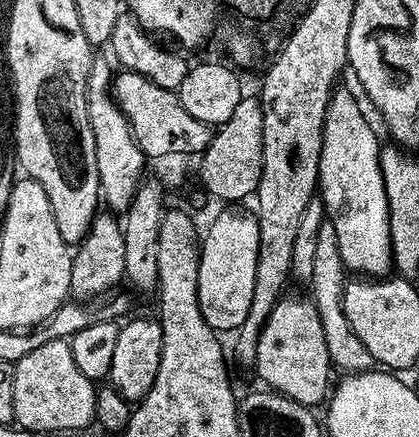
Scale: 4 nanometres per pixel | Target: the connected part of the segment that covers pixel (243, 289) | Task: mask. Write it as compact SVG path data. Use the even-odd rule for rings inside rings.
M222 212L210 224L210 229L205 229L204 239L202 240L202 257L200 258L200 278L198 279L198 301L200 302L200 314L204 314L204 322L208 326L217 330L219 333L233 333L242 325L244 318L248 318L248 306L252 306L252 290L256 282L256 258L258 257L258 247L260 246L260 230L258 229L257 219L246 212Z

